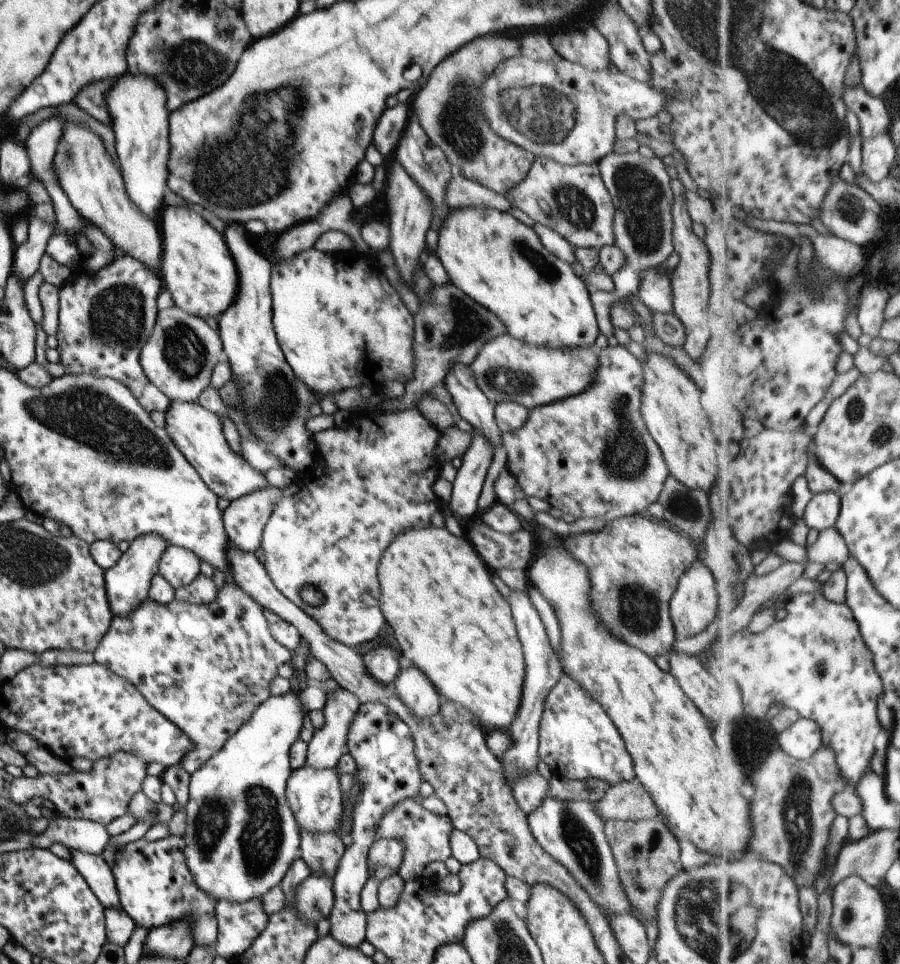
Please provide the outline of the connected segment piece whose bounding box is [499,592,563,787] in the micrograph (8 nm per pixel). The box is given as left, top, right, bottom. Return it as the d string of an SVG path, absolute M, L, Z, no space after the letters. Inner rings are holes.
M512 592L510 598L508 598L508 604L510 604L512 610L518 638L522 643L524 670L526 670L524 696L520 698L518 714L516 714L516 718L510 724L508 730L512 738L512 748L508 748L499 758L502 768L504 768L504 778L506 778L506 782L512 787L516 780L520 780L520 778L524 778L528 774L534 774L538 770L538 760L540 760L538 754L539 726L541 716L543 715L544 701L551 688L563 675L563 672L559 658L552 649L544 630L540 614L536 611L532 601L530 601L530 597L526 596L526 592Z

